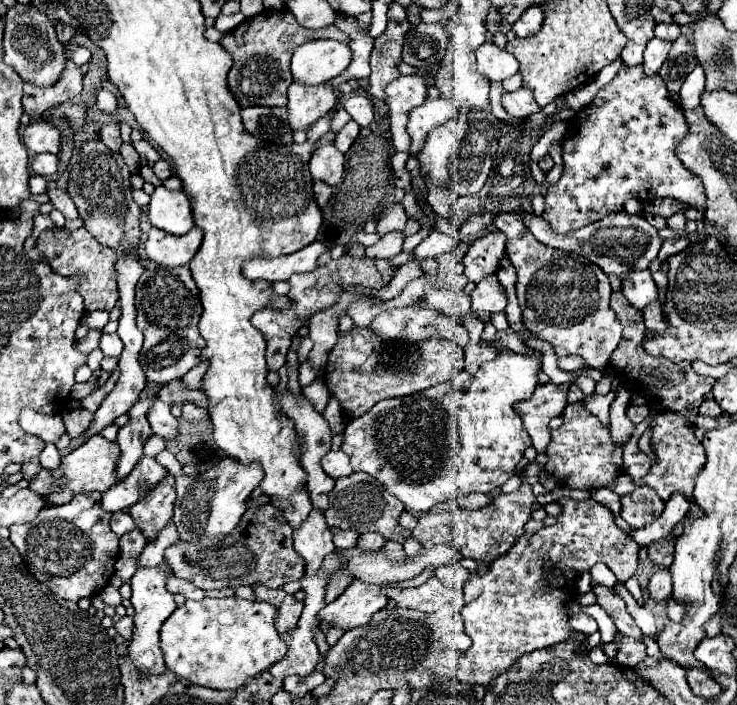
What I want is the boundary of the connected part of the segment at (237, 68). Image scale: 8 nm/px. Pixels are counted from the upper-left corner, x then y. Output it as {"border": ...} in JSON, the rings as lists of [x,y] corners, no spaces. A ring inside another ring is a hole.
{"border":[[[266,9],[264,13],[246,19],[234,31],[226,33],[220,45],[232,55],[234,67],[228,73],[228,85],[240,107],[266,105],[266,107],[284,107],[286,105],[286,89],[292,83],[290,75],[290,57],[294,47],[310,41],[310,39],[336,39],[340,43],[350,43],[350,37],[338,27],[330,25],[318,31],[304,29],[298,25],[296,17],[286,9]]]}

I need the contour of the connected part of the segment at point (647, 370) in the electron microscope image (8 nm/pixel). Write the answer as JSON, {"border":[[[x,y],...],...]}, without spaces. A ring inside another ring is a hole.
{"border":[[[612,291],[610,297],[610,307],[616,313],[618,321],[622,323],[622,339],[612,353],[612,359],[608,363],[608,369],[620,379],[622,385],[632,387],[636,393],[646,397],[648,405],[658,405],[664,411],[672,413],[682,413],[690,425],[694,425],[700,401],[704,401],[704,395],[710,393],[714,379],[712,377],[702,377],[698,375],[690,363],[670,363],[668,359],[660,357],[650,357],[642,349],[642,333],[644,333],[644,321],[642,321],[642,311],[636,311],[636,307],[628,305],[628,299],[620,291]]]}

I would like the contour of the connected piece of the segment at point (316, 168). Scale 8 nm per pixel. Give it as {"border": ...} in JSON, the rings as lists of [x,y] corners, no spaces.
{"border":[[[322,145],[312,153],[310,173],[328,185],[338,185],[344,177],[344,155],[334,145]]]}

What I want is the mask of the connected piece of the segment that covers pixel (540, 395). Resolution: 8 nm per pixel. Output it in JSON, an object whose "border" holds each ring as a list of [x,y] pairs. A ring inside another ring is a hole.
{"border":[[[570,383],[554,385],[538,385],[534,395],[520,405],[516,405],[518,411],[522,411],[524,427],[528,429],[528,435],[532,437],[532,445],[538,453],[544,453],[550,443],[550,419],[562,415],[564,407],[568,405],[566,393],[570,389]]]}

